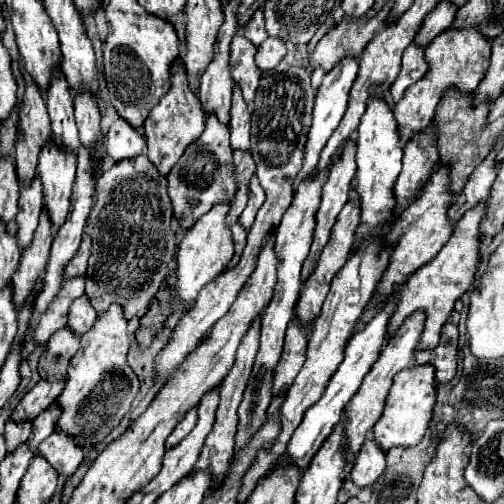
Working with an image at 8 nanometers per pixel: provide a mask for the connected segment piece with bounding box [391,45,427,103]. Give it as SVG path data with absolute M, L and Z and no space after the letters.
M409 45L405 49L405 55L402 56L402 65L399 75L397 75L397 83L393 83L391 87L391 97L395 103L401 101L403 93L407 87L411 87L413 83L417 83L427 71L427 63L423 57L423 49Z

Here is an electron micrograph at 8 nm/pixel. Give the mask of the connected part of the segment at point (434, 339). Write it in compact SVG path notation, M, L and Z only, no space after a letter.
M479 203L477 207L469 209L457 223L453 237L449 239L449 243L445 243L445 247L433 257L431 263L423 265L421 269L417 269L405 283L403 291L401 291L401 301L397 305L397 311L393 313L391 321L389 321L389 335L393 335L397 331L397 327L403 323L405 317L409 317L413 311L417 311L419 307L427 311L427 321L425 321L425 329L419 341L419 349L427 349L427 347L435 347L439 343L441 337L441 327L445 325L447 317L453 313L455 301L469 291L469 287L475 281L475 275L479 271L479 263L481 263L481 221L485 219L485 207L487 203Z

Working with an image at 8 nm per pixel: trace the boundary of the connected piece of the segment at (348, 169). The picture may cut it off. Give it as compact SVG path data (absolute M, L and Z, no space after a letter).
M347 145L343 149L343 153L341 153L339 163L331 169L329 179L323 185L321 205L319 205L319 211L315 215L317 227L315 227L311 251L309 251L309 255L307 255L305 263L303 263L303 269L301 269L301 287L305 285L309 275L313 273L313 267L315 267L315 263L319 259L319 253L323 251L325 243L329 241L333 223L335 223L339 211L343 209L343 205L347 203L353 175L355 175L355 147Z

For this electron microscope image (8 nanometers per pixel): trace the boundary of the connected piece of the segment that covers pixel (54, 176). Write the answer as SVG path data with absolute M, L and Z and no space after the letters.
M49 141L39 153L37 173L43 183L43 203L55 229L65 223L65 215L69 211L75 167L77 157L73 157L69 151L59 149L53 141Z

